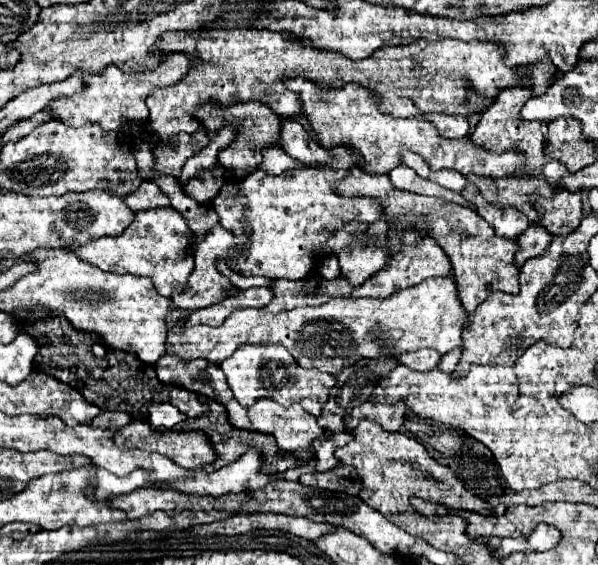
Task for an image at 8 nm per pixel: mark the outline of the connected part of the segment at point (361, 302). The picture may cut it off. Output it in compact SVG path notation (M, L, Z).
M450 277L428 279L422 285L414 285L406 291L398 291L384 299L374 297L336 297L324 305L298 307L280 313L268 313L264 309L242 309L224 319L218 327L194 325L172 327L166 339L166 353L180 359L206 359L210 363L222 363L240 345L284 345L298 365L314 367L338 375L342 367L354 365L362 357L378 355L378 347L386 347L394 355L406 351L418 351L422 347L448 353L462 343L462 327L466 323L466 311L456 295L456 285Z

